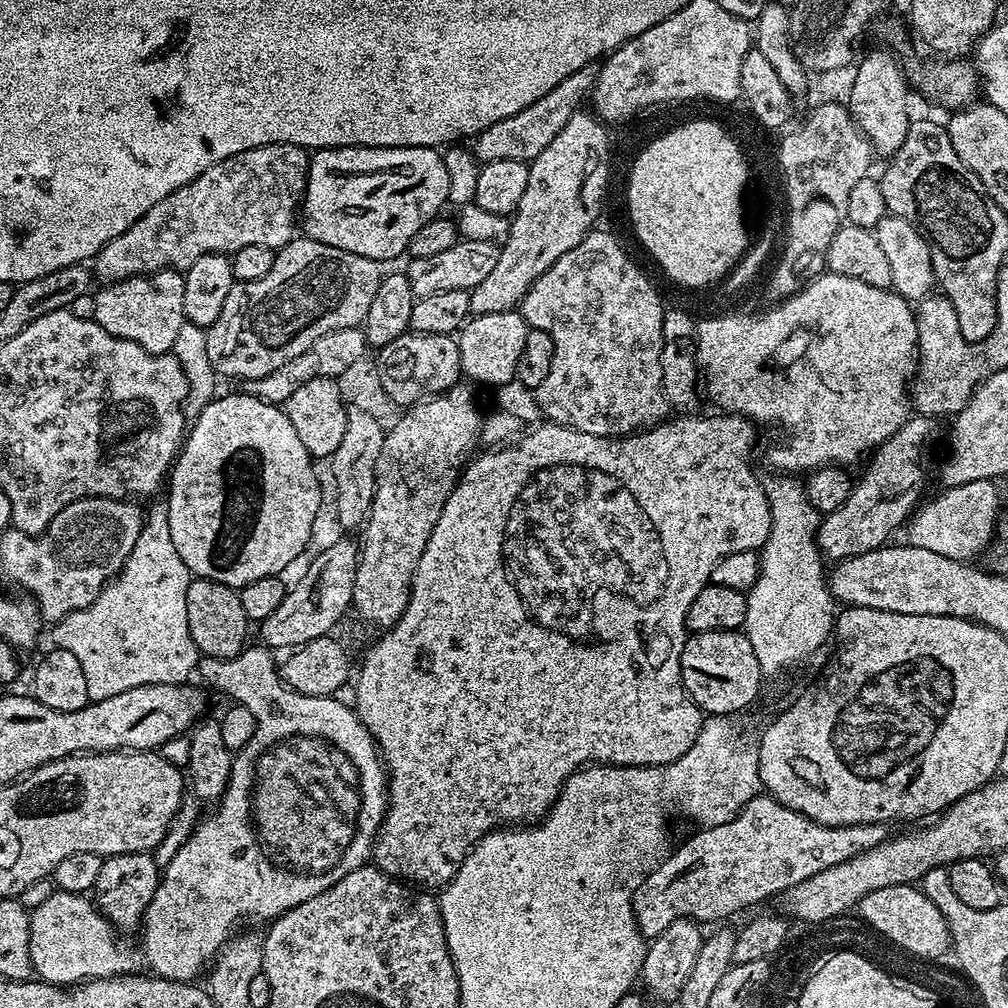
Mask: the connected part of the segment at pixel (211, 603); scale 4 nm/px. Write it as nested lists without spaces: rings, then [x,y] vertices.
[[[194,578],[186,590],[186,618],[190,638],[194,638],[194,646],[201,657],[229,660],[244,651],[249,643],[250,621],[246,618],[246,610],[242,610],[240,593],[222,582]]]

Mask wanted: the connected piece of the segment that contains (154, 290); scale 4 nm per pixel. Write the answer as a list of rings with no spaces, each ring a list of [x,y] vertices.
[[[167,268],[161,272],[150,272],[142,276],[131,276],[125,280],[113,280],[103,285],[101,292],[95,293],[96,305],[94,306],[94,320],[106,334],[114,334],[118,338],[126,338],[136,342],[155,356],[171,353],[180,336],[180,331],[186,328],[182,294],[184,293],[184,272],[175,268]]]

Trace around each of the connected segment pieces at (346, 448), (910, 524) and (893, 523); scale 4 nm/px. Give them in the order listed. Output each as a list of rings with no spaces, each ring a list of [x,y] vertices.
[[[349,411],[347,430],[342,443],[329,457],[330,472],[336,488],[336,516],[339,524],[346,530],[359,529],[368,517],[376,493],[376,470],[378,456],[382,452],[384,428],[369,413]]]
[[[979,480],[966,482],[966,486],[944,488],[941,496],[934,497],[907,521],[907,543],[922,546],[922,550],[930,550],[933,554],[946,554],[946,558],[975,561],[975,556],[991,545],[998,527],[996,515],[1000,512],[1000,496],[996,486],[991,480]]]
[[[913,415],[871,455],[867,461],[868,469],[853,487],[850,498],[846,498],[838,510],[821,519],[816,544],[825,561],[848,560],[875,548],[883,548],[895,537],[892,535],[896,528],[905,527],[917,504],[914,497],[904,495],[914,491],[924,480],[924,468],[920,463],[924,460],[924,447],[932,436],[932,424],[933,417]]]

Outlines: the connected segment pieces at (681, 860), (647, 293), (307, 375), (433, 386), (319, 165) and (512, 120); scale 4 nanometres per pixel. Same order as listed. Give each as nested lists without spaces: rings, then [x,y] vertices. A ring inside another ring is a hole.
[[[758,794],[750,802],[746,802],[732,819],[721,824],[704,826],[696,831],[700,832],[694,833],[673,856],[665,855],[665,860],[648,877],[645,875],[635,885],[632,910],[636,914],[636,925],[645,938],[662,934],[662,930],[666,930],[666,926],[670,926],[670,922],[675,920],[691,918],[697,922],[727,921],[724,920],[727,916],[732,916],[751,904],[760,904],[771,896],[772,899],[779,897],[790,886],[798,886],[798,882],[806,882],[806,878],[814,878],[814,874],[822,874],[822,870],[830,870],[830,866],[838,866],[878,846],[886,839],[883,824],[855,824],[845,828],[826,826],[790,810],[767,794]]]
[[[593,230],[574,250],[562,254],[546,274],[530,286],[518,309],[529,328],[546,330],[554,338],[554,366],[542,386],[534,390],[545,421],[561,424],[582,434],[631,436],[669,419],[670,405],[662,386],[662,318],[666,304],[660,301],[648,276],[624,253],[608,232]]]
[[[363,327],[338,330],[334,334],[318,338],[318,342],[310,346],[310,350],[298,354],[298,358],[290,358],[290,362],[286,362],[286,366],[278,366],[274,374],[266,374],[266,378],[243,381],[242,388],[247,395],[257,396],[267,404],[282,406],[288,401],[290,394],[294,394],[298,386],[310,382],[310,378],[339,378],[354,362],[364,358],[368,351],[368,338]]]
[[[409,330],[403,336],[394,338],[394,342],[390,342],[385,348],[379,349],[378,363],[381,384],[386,394],[401,406],[418,404],[429,396],[449,392],[462,380],[458,346],[451,335]]]
[[[317,148],[311,153],[308,162],[308,181],[304,187],[302,201],[302,232],[307,239],[317,240],[326,246],[338,246],[338,250],[350,250],[350,254],[362,254],[377,262],[392,260],[395,256],[404,256],[410,246],[410,238],[426,226],[426,222],[437,219],[444,206],[449,203],[450,177],[444,165],[443,155],[435,148]]]
[[[596,64],[582,66],[582,70],[570,74],[570,78],[562,78],[562,82],[558,86],[554,86],[554,90],[550,90],[550,94],[538,98],[538,102],[530,102],[530,106],[526,106],[526,110],[518,110],[518,114],[514,114],[510,118],[502,118],[502,122],[494,122],[494,126],[486,126],[486,130],[482,130],[480,135],[475,137],[475,159],[481,165],[486,165],[490,162],[528,164],[534,158],[538,158],[538,154],[542,154],[542,150],[546,150],[546,146],[550,146],[550,142],[554,142],[554,137],[562,134],[562,126],[566,126],[566,122],[570,122],[572,115],[581,111],[583,104],[580,103],[583,100],[585,103],[589,99],[592,87],[596,85],[597,71]]]

